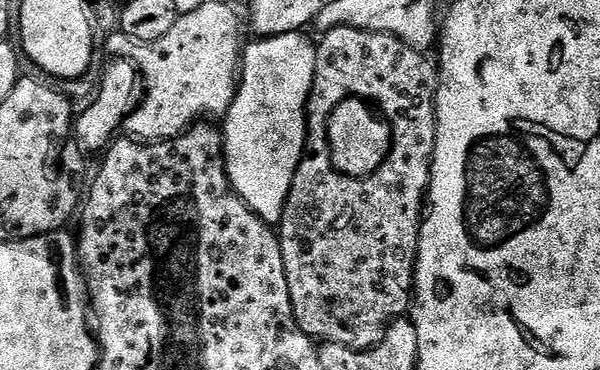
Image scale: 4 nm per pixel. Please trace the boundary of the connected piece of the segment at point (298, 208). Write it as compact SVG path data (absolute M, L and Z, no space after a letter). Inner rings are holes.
M339 27L320 38L317 45L317 62L315 63L315 79L309 92L309 135L305 139L305 154L301 157L299 167L295 171L295 179L291 183L289 198L285 204L285 210L281 216L279 236L281 250L283 251L283 267L287 271L287 287L291 291L291 307L299 327L305 334L318 342L339 343L343 347L352 349L370 349L378 345L383 339L389 324L404 317L410 312L411 298L413 296L413 274L417 272L417 244L421 238L421 223L423 220L423 206L427 201L429 192L429 173L433 169L433 152L435 151L435 139L437 138L437 79L438 70L428 60L426 54L415 51L407 43L400 41L398 37L392 37L389 33L379 31L363 31L355 27ZM349 97L361 97L372 104L379 104L383 114L390 120L393 129L396 130L395 150L390 157L388 165L374 172L369 177L352 177L343 175L333 165L331 151L329 150L329 120L339 107Z

